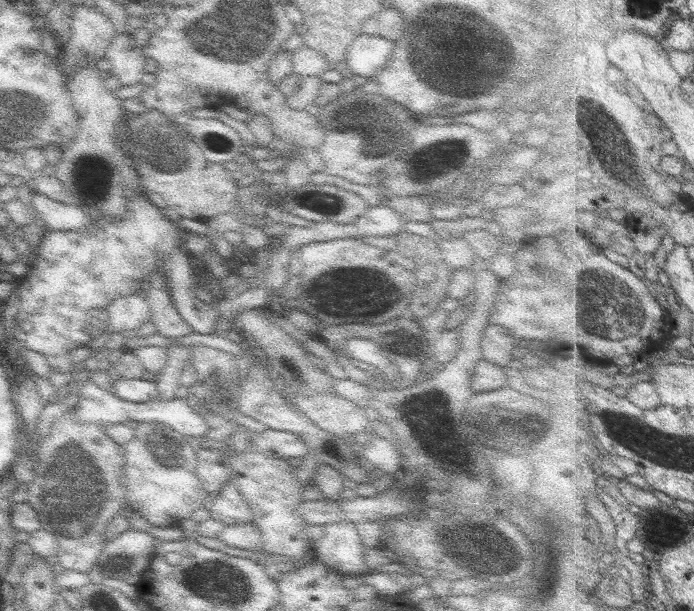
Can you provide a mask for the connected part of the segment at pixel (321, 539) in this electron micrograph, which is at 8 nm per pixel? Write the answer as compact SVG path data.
M336 521L321 526L314 536L313 550L317 560L346 577L368 573L364 543L357 525L350 521Z

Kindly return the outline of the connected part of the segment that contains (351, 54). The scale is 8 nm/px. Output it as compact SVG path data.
M360 33L360 38L355 38L349 46L344 62L344 66L350 66L350 70L354 66L354 72L343 71L347 75L354 74L354 76L368 76L368 78L380 74L391 59L394 44L393 40L382 38L377 34Z

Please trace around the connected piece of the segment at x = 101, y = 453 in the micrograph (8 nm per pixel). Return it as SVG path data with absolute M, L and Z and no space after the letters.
M75 403L66 404L62 414L49 422L51 432L39 446L38 462L34 467L36 478L29 483L27 501L38 511L42 528L54 533L59 542L59 551L54 563L59 570L90 572L106 546L108 522L123 511L128 510L126 476L124 476L124 454L126 448L108 438L106 426L82 426L76 422Z

